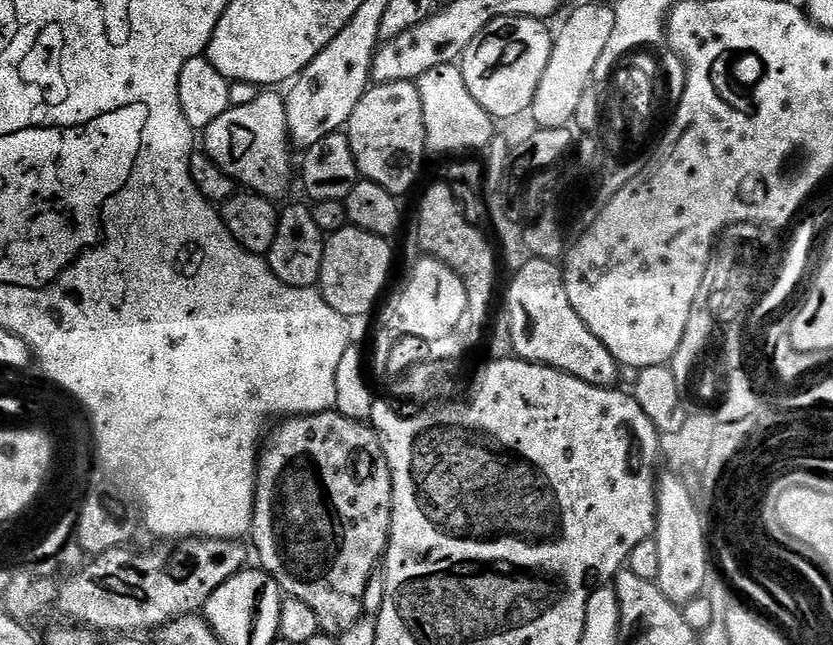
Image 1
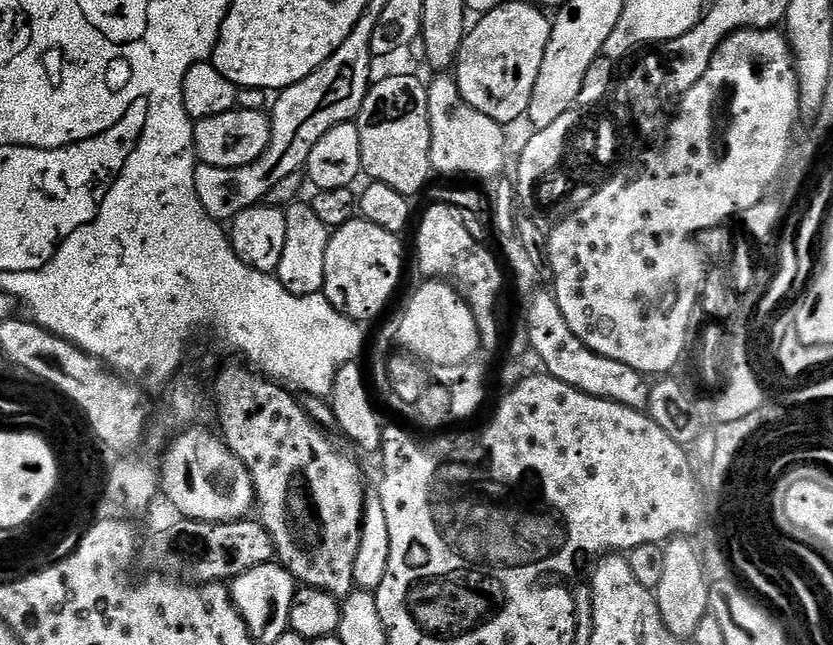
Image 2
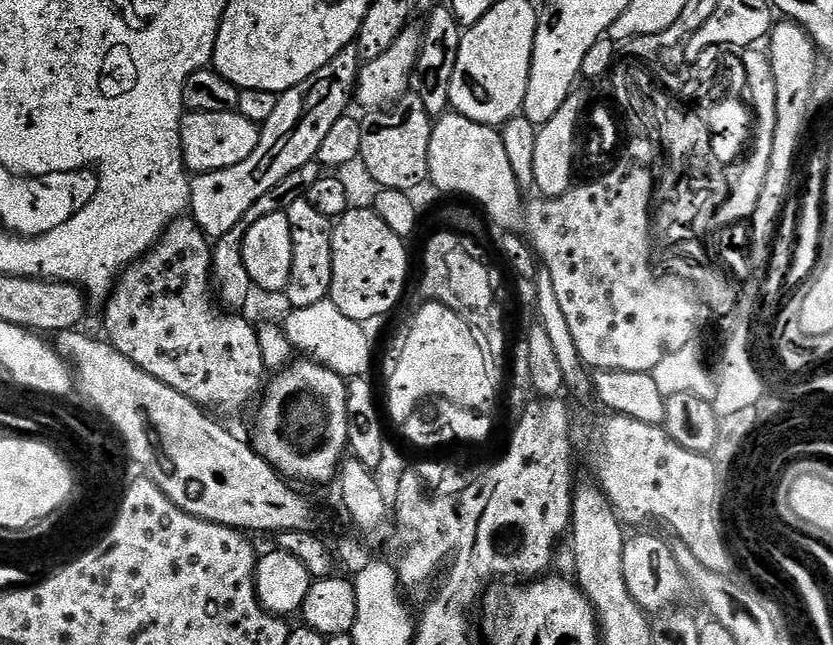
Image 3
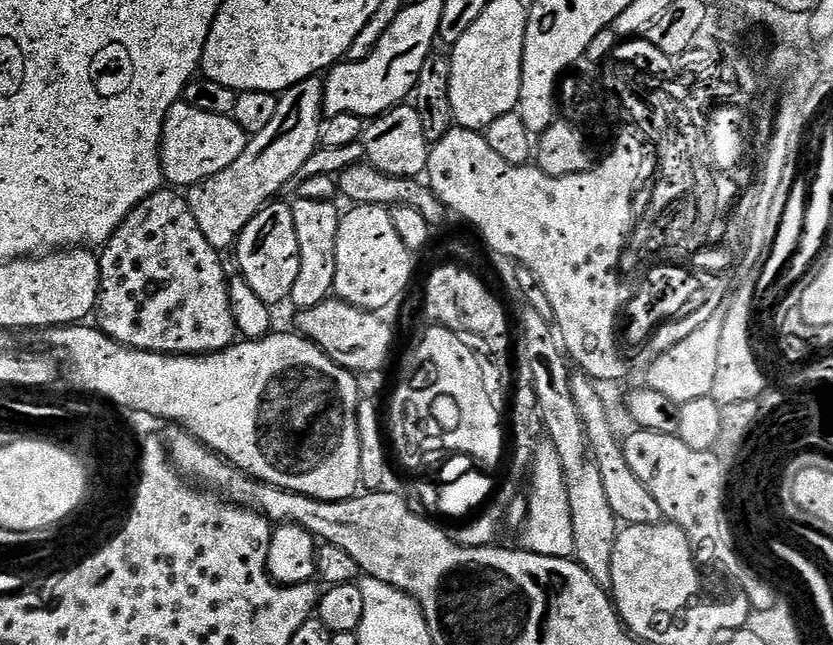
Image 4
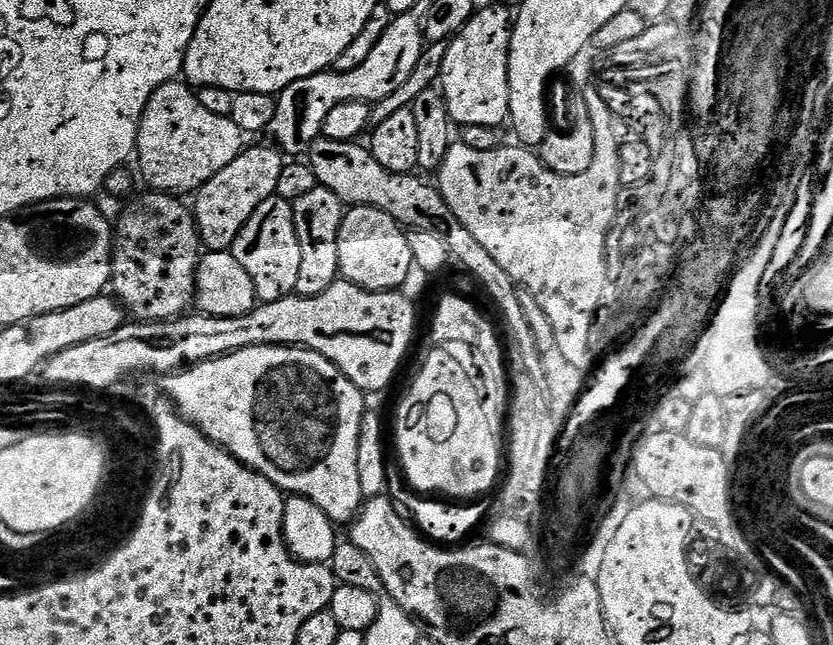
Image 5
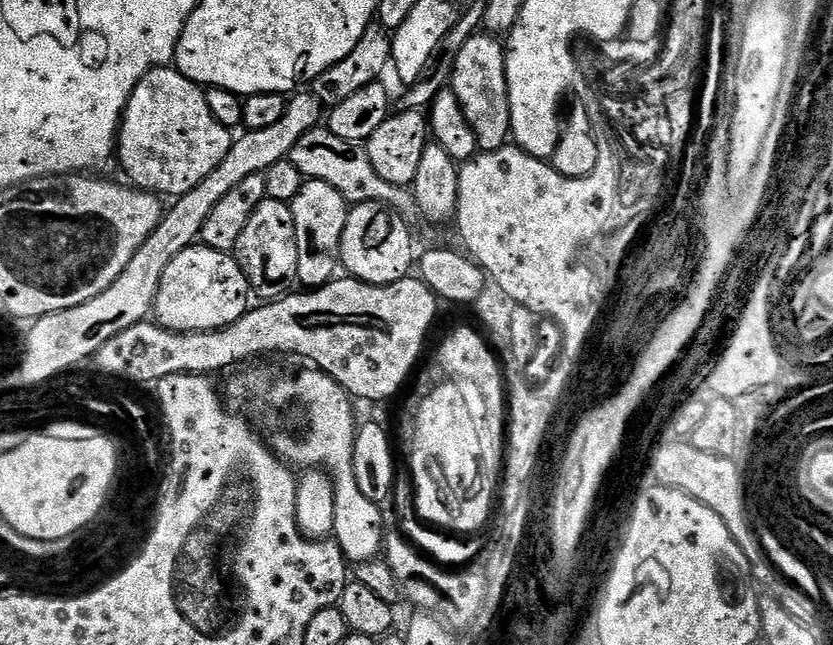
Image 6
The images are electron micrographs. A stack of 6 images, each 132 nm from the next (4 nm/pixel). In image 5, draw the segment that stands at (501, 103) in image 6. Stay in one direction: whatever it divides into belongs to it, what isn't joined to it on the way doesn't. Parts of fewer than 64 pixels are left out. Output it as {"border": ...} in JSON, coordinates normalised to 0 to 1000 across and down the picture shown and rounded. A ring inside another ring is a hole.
{"border":[[[604,5],[600,6],[591,6],[587,12],[573,11],[557,45],[549,50],[532,76],[533,95],[528,99],[526,130],[538,160],[538,175],[549,194],[600,198],[604,186],[606,191],[611,184],[610,85],[617,19]]]}

